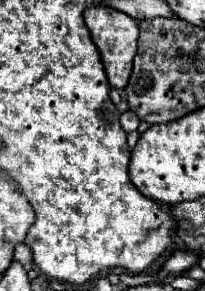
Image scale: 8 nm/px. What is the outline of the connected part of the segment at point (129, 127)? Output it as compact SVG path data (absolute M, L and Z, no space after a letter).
M128 110L128 112L124 112L124 114L120 116L120 124L122 124L122 128L124 128L126 132L134 132L134 130L138 128L140 120L138 120L138 116L136 116L132 110Z

